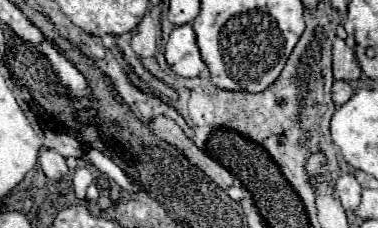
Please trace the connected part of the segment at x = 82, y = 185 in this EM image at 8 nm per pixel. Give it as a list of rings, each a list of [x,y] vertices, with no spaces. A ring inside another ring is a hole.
[[[79,166],[79,168],[75,168],[75,172],[73,172],[73,188],[75,188],[75,194],[77,194],[77,198],[85,198],[85,190],[87,190],[87,186],[93,182],[93,174],[85,168],[85,166]]]

